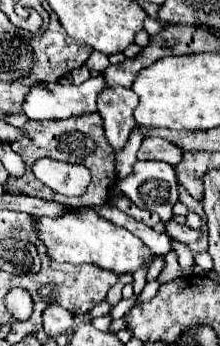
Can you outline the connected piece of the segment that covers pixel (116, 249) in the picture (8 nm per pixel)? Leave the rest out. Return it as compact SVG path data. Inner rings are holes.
M77 208L69 210L59 218L33 218L33 226L37 236L41 238L47 254L55 262L71 262L71 264L95 264L99 268L111 270L115 274L135 272L139 266L151 266L153 252L129 230L115 226L113 222L105 220L91 208Z

